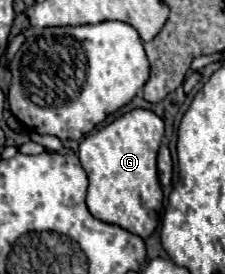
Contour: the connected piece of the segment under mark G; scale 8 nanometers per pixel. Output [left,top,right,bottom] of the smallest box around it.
[79,109,163,239]

